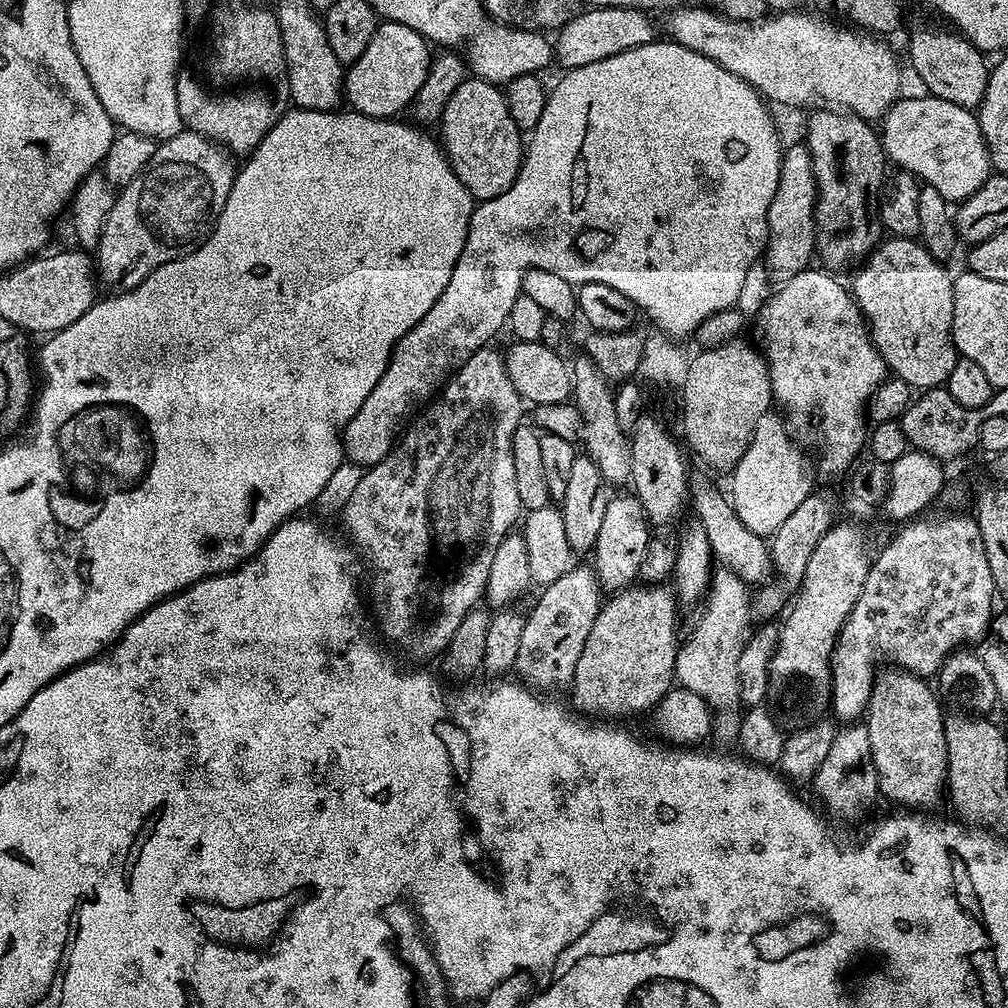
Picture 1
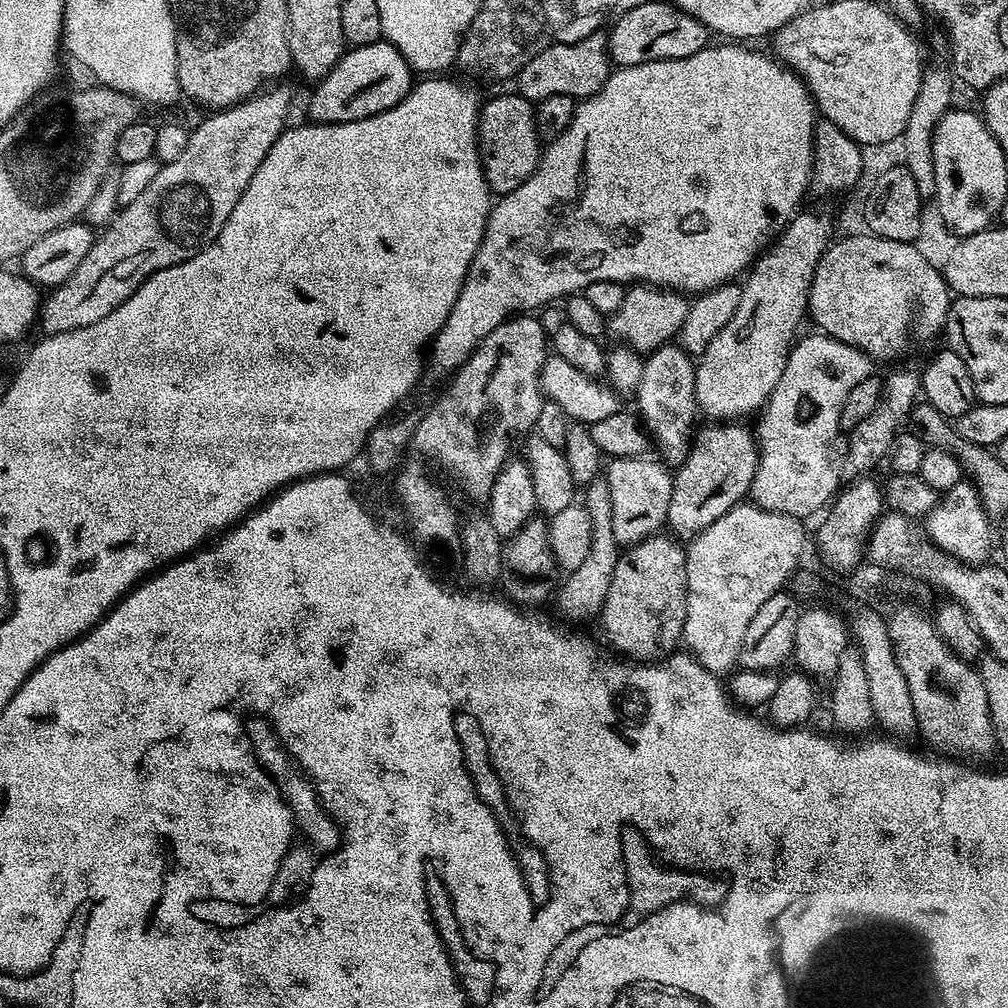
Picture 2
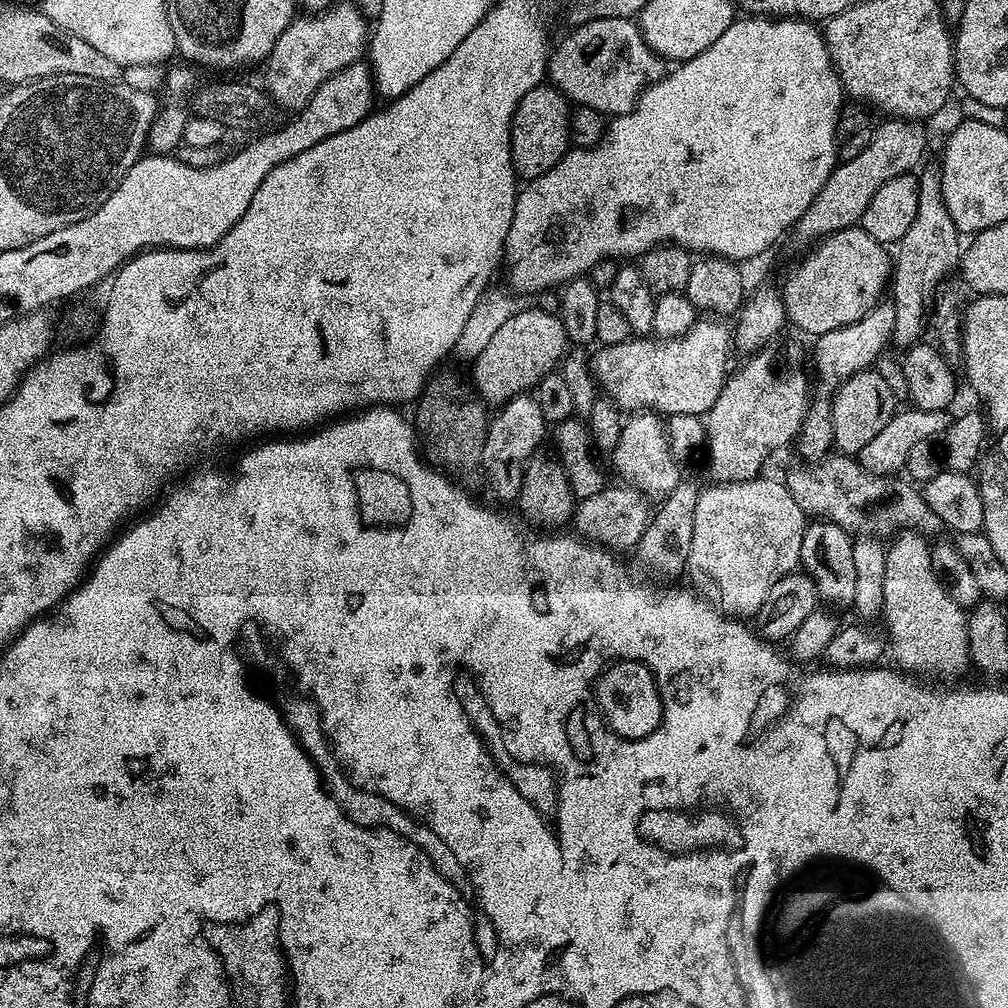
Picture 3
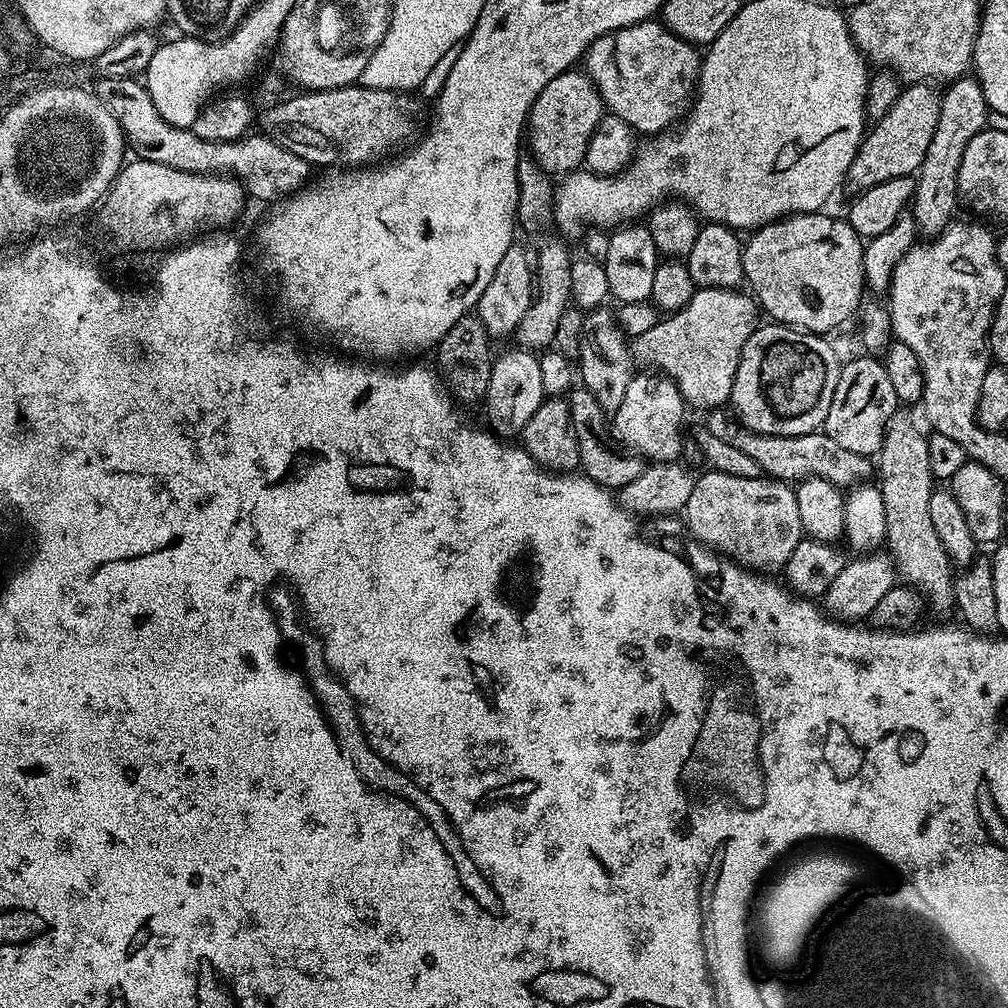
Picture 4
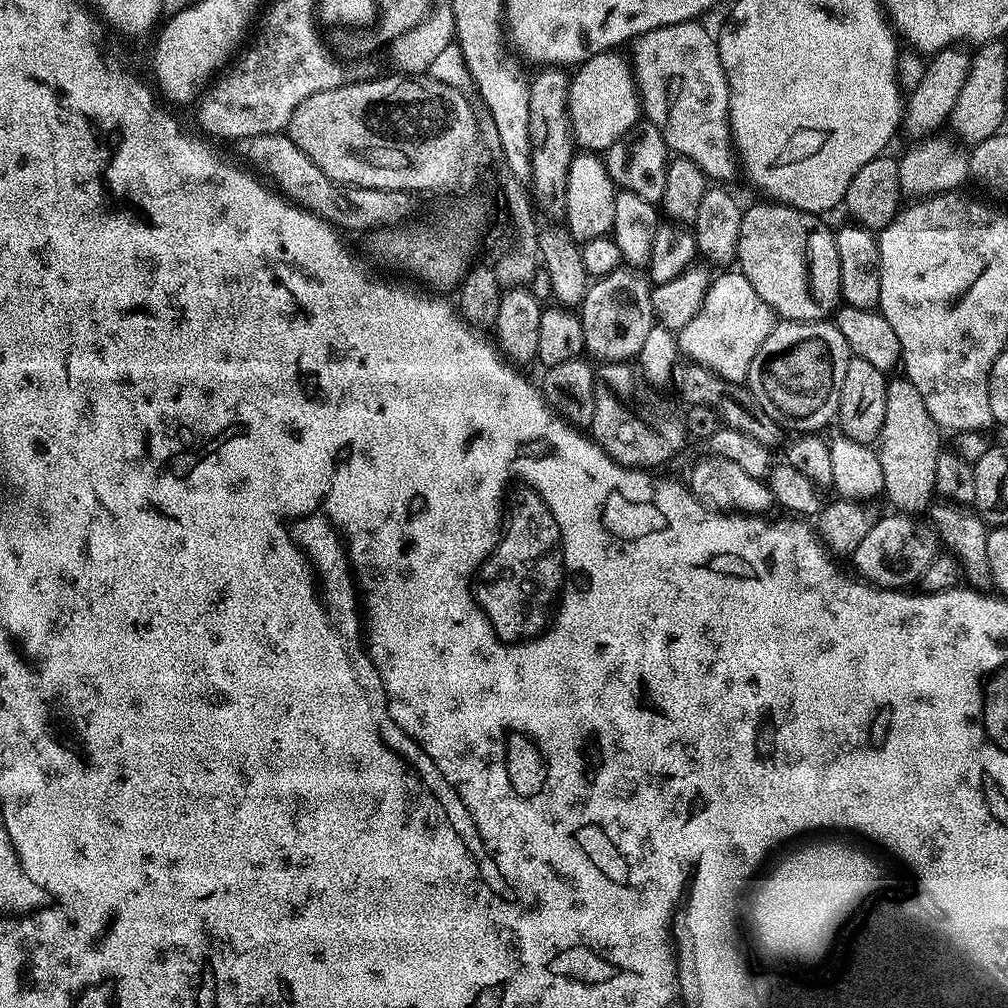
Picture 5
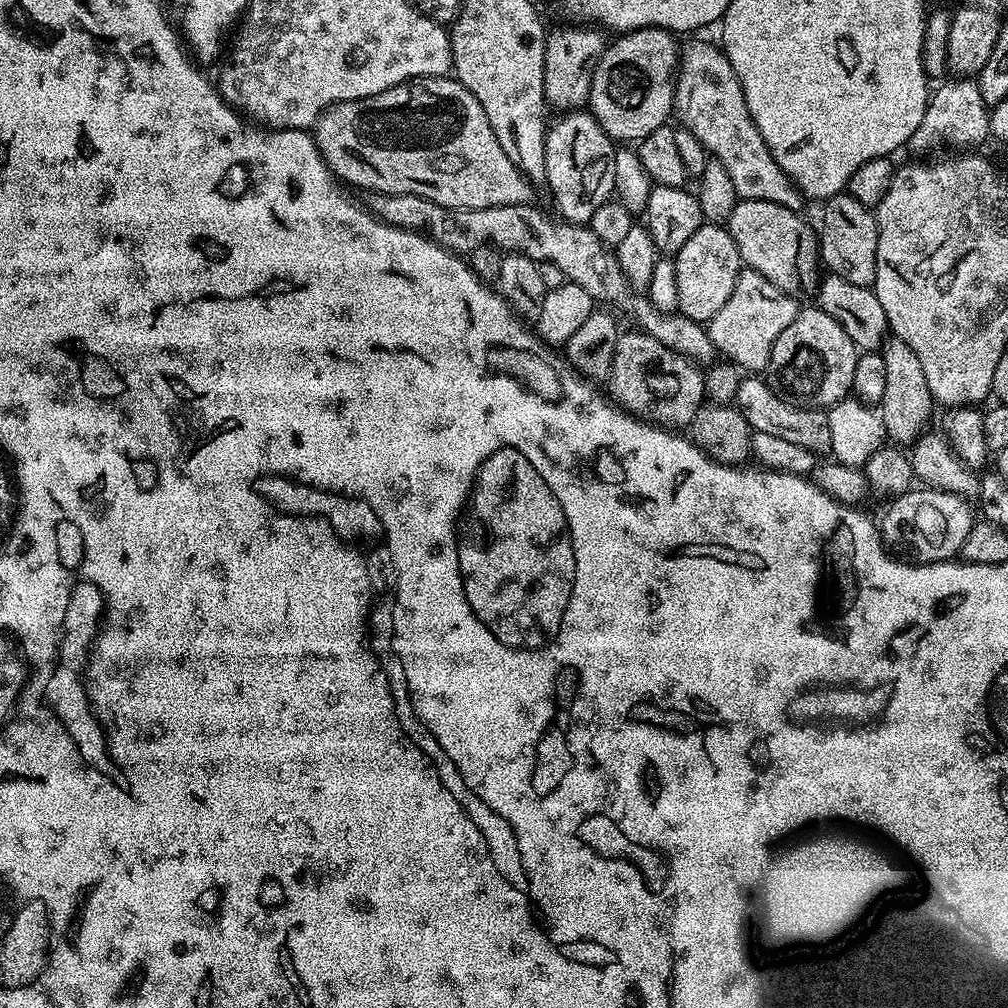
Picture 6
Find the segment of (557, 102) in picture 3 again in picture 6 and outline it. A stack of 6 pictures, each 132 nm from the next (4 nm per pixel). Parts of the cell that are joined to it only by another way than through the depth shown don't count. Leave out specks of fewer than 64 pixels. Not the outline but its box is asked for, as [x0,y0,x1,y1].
[586,28,678,142]

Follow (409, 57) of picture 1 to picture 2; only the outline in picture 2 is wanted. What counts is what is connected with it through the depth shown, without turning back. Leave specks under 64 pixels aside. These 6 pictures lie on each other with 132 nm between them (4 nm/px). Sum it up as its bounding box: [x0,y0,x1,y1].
[307,38,414,124]

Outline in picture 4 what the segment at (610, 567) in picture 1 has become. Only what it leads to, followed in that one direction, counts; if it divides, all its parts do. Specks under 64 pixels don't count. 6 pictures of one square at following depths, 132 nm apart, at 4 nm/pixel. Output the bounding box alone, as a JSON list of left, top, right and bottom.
[610,372,686,463]

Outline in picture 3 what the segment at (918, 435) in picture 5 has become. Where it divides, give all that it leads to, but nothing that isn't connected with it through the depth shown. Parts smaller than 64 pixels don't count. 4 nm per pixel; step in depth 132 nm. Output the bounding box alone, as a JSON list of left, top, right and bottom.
[882,530,970,678]

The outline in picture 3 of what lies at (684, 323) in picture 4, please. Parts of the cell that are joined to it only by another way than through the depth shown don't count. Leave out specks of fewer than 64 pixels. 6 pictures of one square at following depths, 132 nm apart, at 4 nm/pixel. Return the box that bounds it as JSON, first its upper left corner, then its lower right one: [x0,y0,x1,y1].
[590,318,734,418]

